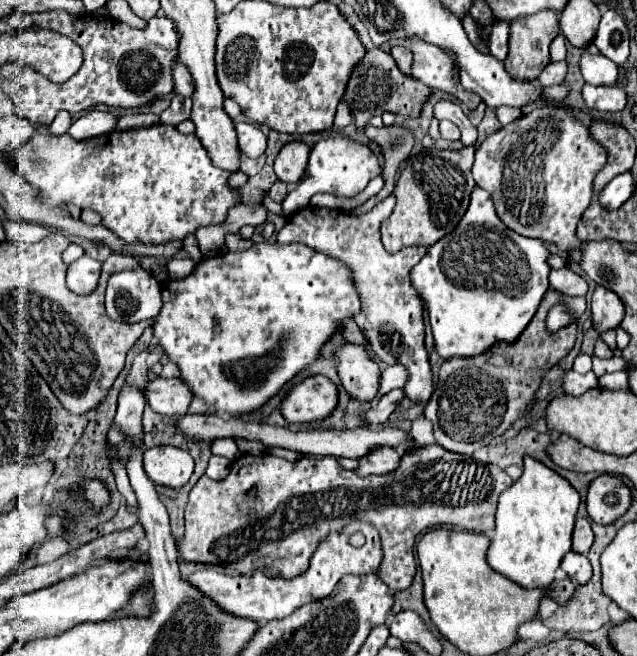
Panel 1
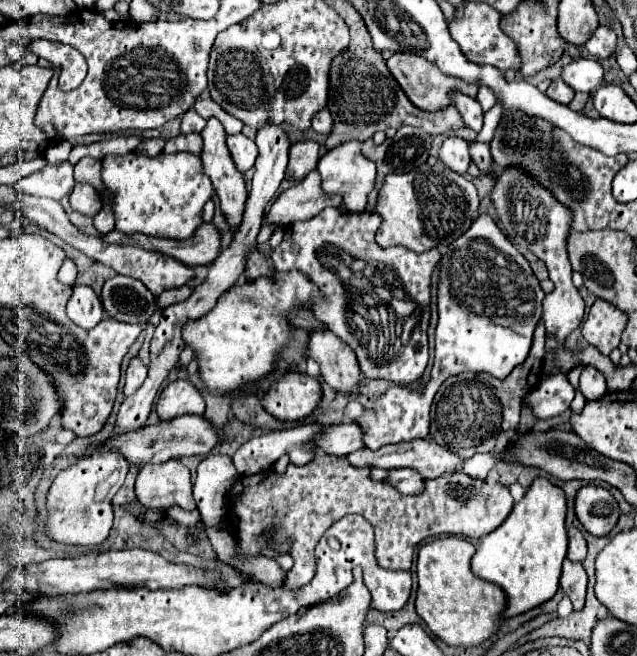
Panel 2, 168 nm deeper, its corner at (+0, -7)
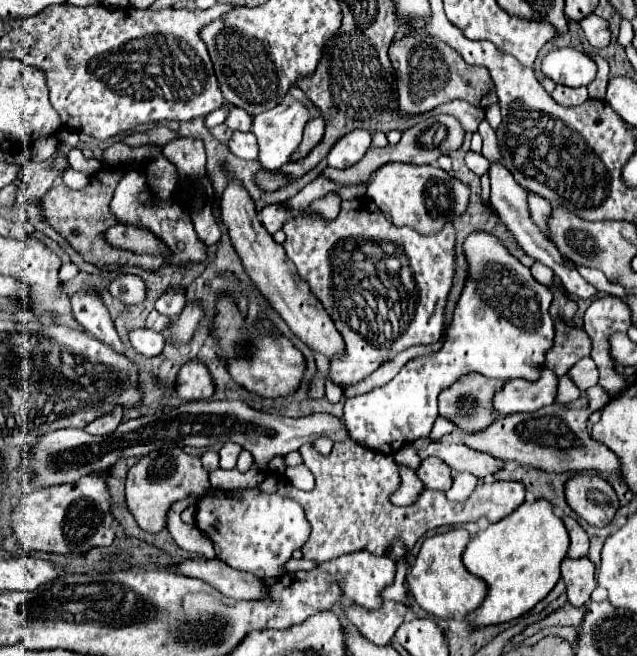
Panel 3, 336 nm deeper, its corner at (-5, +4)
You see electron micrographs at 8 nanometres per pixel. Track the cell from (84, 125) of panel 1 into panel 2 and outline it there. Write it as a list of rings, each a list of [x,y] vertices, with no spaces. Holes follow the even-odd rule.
[[[61,161],[57,165],[47,165],[41,171],[17,181],[13,187],[15,191],[61,201],[73,189],[73,185],[75,185],[73,165],[69,161]]]

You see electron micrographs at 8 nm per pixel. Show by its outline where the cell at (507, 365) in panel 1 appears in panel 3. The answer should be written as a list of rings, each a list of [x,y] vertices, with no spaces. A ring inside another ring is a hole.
[[[476,372],[466,374],[438,396],[440,414],[458,420],[462,432],[478,432],[478,428],[486,428],[490,420],[496,420],[496,416],[490,416],[490,396],[502,384],[502,380],[478,376]]]

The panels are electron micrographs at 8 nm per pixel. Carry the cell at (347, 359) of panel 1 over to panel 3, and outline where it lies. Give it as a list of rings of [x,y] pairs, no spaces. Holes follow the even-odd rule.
[[[230,180],[222,194],[220,208],[222,208],[224,226],[230,232],[232,244],[246,268],[246,274],[252,278],[252,282],[256,284],[260,294],[270,302],[270,306],[282,316],[282,320],[288,324],[288,328],[314,352],[320,352],[328,358],[334,354],[342,354],[344,344],[342,344],[342,336],[334,328],[334,322],[322,308],[320,300],[316,300],[310,286],[300,280],[300,276],[298,276],[294,264],[290,262],[290,258],[286,256],[284,248],[272,240],[272,236],[266,232],[266,228],[262,228],[258,214],[254,210],[254,202],[250,200],[246,188],[242,184],[238,184],[236,180]]]

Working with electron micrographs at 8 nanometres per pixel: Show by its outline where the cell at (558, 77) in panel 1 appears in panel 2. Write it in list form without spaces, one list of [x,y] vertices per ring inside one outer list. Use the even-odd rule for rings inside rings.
[[[563,79],[553,81],[553,83],[549,85],[549,89],[547,89],[547,97],[555,99],[555,101],[559,101],[559,103],[569,103],[569,101],[573,99],[573,95],[575,95],[575,91],[569,89],[569,85],[563,83]]]

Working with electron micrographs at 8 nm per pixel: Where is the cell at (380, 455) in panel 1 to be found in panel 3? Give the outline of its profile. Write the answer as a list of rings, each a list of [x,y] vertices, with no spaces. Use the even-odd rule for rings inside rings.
[[[426,458],[418,468],[418,478],[424,482],[426,488],[440,490],[440,492],[450,490],[454,482],[452,470],[440,458]]]

